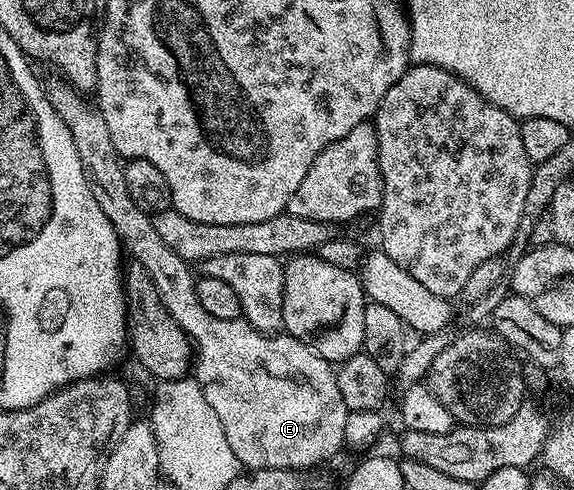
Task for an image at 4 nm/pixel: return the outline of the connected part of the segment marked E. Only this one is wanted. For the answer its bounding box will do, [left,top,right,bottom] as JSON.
[47,82,349,469]

